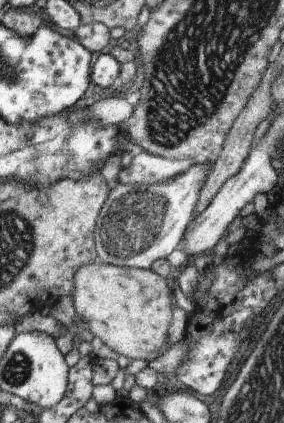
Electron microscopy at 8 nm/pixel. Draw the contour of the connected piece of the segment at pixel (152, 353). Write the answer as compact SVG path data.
M95 260L92 264L78 269L74 275L74 288L71 292L72 304L76 313L76 320L86 322L93 337L101 339L113 352L129 361L143 359L156 360L165 350L167 330L171 324L173 309L171 282L157 277L151 270L119 267Z

